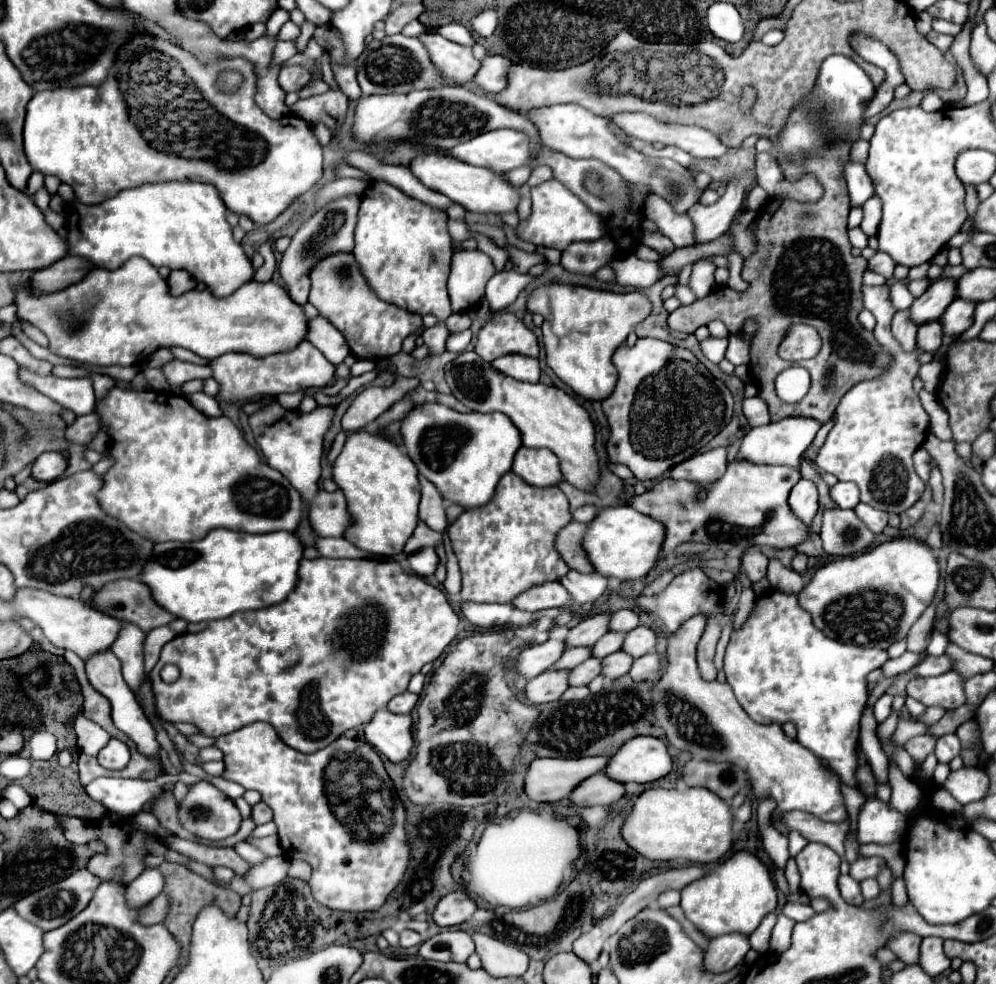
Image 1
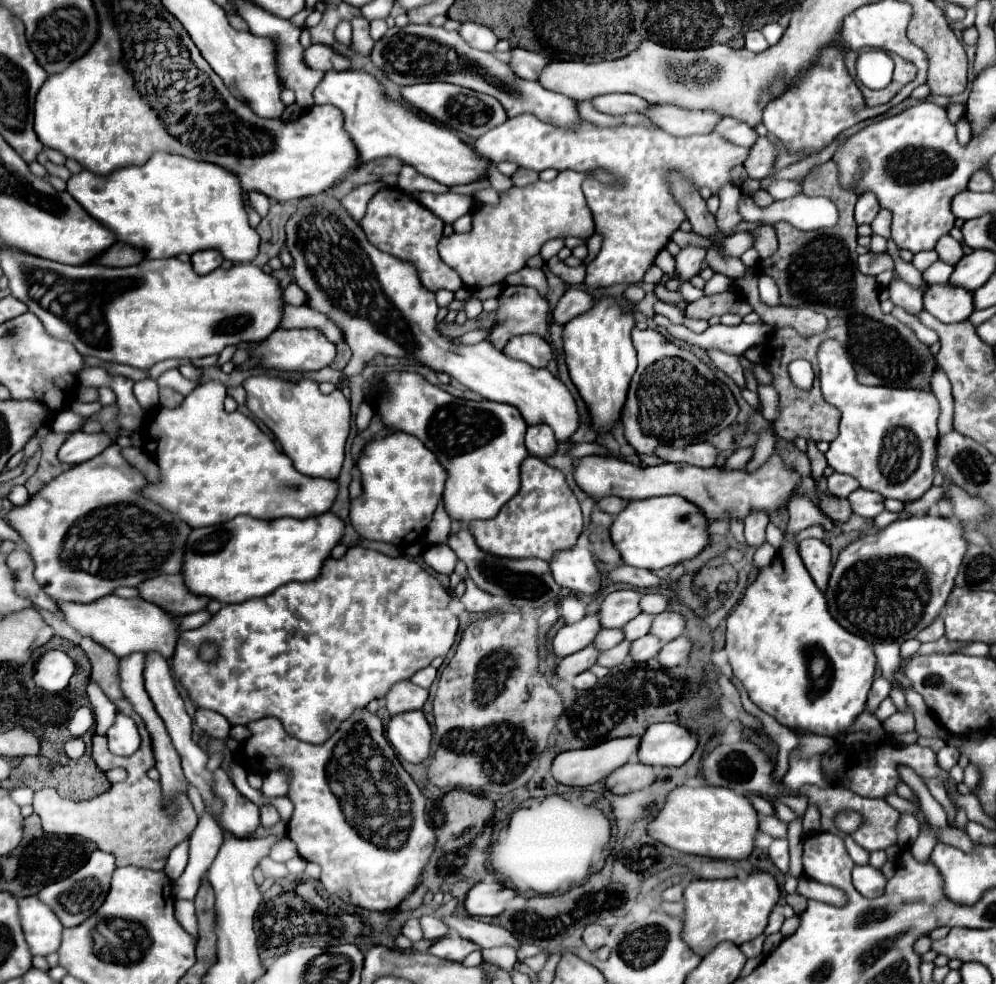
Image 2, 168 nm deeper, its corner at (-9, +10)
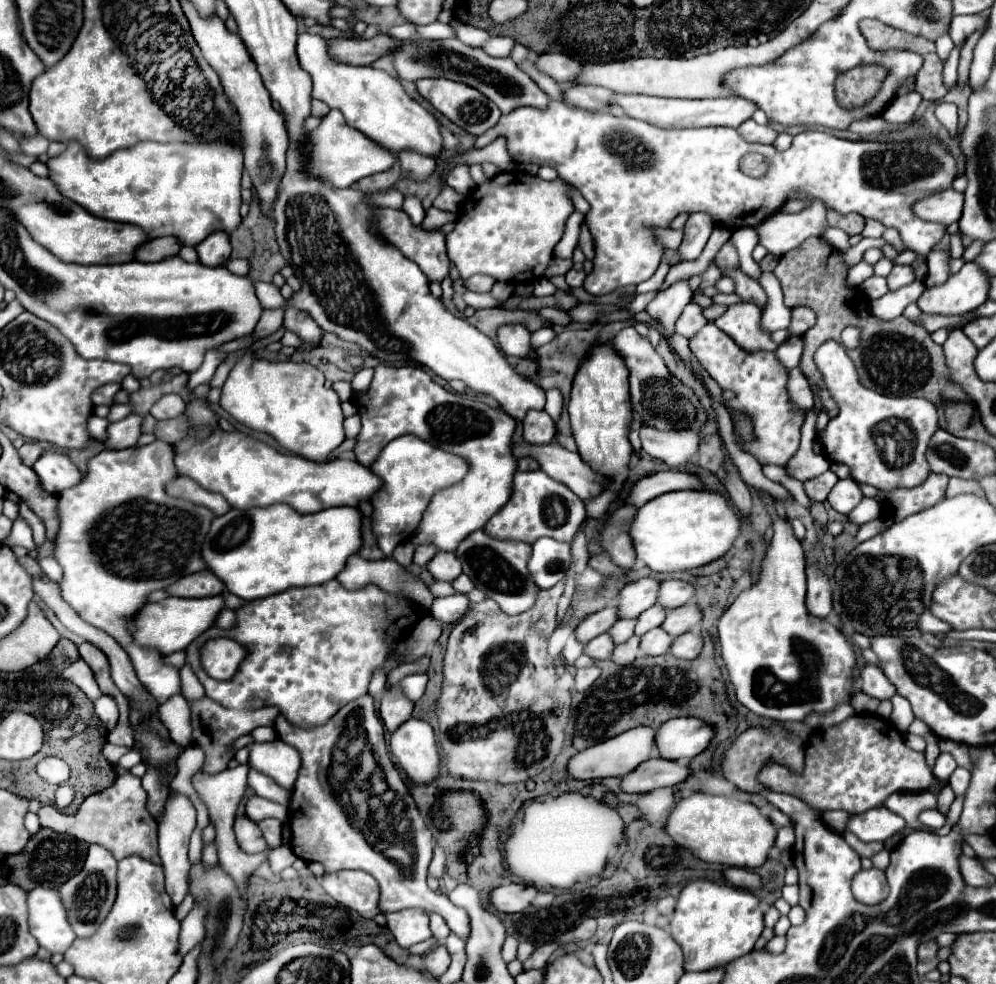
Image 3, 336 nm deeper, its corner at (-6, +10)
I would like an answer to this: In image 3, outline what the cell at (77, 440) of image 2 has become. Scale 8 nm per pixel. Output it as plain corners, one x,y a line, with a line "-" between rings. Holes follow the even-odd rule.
129,415
123,421
111,423
107,427
107,437
101,441
107,449
125,449
133,447
141,435
141,421
139,415

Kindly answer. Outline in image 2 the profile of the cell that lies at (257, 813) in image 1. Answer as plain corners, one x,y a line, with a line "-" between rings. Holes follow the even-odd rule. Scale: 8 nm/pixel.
270,805
260,809
260,817
262,817
262,827
274,827
280,821
278,811
274,807
270,807

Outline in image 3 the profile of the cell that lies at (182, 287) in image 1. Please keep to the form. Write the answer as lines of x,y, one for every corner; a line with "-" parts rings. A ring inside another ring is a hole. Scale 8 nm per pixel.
211,233
205,241
201,241
197,247
197,255
199,255
199,263
207,265
207,267
219,267
225,265
231,253
231,243
227,233

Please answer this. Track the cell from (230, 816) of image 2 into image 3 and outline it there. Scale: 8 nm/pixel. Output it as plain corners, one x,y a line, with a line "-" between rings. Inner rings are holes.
247,815
235,817
235,837
239,847
245,853
259,853
267,849
267,843
263,841
263,835
259,833
259,827
255,821
251,821

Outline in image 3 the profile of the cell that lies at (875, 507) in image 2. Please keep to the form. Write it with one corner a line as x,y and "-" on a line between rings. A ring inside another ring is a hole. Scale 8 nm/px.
841,479
833,487
833,491
831,491
831,495
829,495
827,501
829,501
829,505
835,511
849,515
861,503
861,499
863,499
861,487
855,481
851,481
851,479

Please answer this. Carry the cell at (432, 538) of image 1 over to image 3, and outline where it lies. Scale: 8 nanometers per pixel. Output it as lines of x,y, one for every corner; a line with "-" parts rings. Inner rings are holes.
475,531
459,543
459,547
455,549
455,555
463,565
463,573
471,577
475,587
481,593
485,593
485,597
497,601
497,605
505,613
519,615
529,611
535,605
537,593
541,589
535,585
535,581
531,581
531,575
527,569
527,561
531,559
531,547
527,543
497,541
485,535
485,531

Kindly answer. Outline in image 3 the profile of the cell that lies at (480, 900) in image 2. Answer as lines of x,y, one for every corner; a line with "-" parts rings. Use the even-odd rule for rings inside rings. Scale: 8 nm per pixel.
509,883
509,885
501,885
493,889
489,893
489,903
501,913
519,913
531,903
535,895
537,895
535,887
521,885
521,883

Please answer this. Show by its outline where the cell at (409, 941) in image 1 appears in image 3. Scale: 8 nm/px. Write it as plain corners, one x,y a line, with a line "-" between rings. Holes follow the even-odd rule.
429,915
429,919
431,919
431,923
429,923
429,927
431,927
431,933
433,933
433,939
437,939
439,943
443,943
445,939
447,939
447,935
449,935
449,927
447,927
447,923
443,921
443,917
439,917
439,915

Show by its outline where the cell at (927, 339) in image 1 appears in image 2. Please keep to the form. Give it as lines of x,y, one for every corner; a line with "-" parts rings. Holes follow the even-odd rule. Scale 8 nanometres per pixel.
952,283
930,285
924,293
924,309
942,323
964,321
974,311
972,291

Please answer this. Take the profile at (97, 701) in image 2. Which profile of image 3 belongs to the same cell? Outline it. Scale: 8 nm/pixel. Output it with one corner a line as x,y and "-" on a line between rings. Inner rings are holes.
83,659
75,661
73,665
69,665
65,669
65,679
73,681
89,697
89,701
95,701
95,697
103,695
101,689
99,689
99,685
97,685
97,681
95,681
95,675
91,673
89,665

